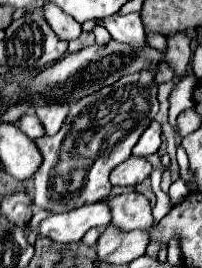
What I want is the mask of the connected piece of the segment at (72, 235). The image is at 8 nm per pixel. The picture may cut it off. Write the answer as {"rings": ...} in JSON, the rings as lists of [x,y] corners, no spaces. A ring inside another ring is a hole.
{"rings":[[[87,205],[73,209],[71,213],[49,215],[39,225],[39,235],[49,237],[57,243],[77,243],[91,227],[107,227],[109,209],[107,205]]]}

